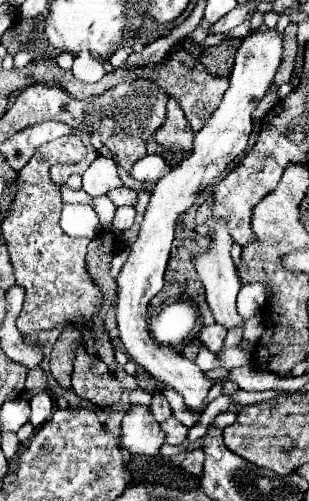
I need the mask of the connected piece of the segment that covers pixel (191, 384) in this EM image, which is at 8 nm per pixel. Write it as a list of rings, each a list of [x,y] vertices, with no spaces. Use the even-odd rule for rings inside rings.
[[[276,30],[266,32],[252,32],[246,36],[236,52],[236,64],[230,74],[230,86],[214,110],[212,118],[206,126],[196,132],[194,136],[194,150],[192,154],[174,166],[166,176],[162,176],[156,188],[150,194],[148,208],[144,212],[144,220],[140,222],[140,232],[136,242],[130,246],[130,256],[122,266],[116,284],[118,284],[118,300],[116,300],[116,320],[120,330],[120,340],[124,342],[126,352],[132,356],[136,364],[140,364],[148,374],[156,380],[172,386],[186,402],[186,406],[204,406],[208,392],[212,388],[212,380],[190,360],[180,358],[168,346],[160,346],[150,330],[146,320],[146,308],[152,296],[156,296],[164,286],[164,270],[170,256],[170,246],[174,240],[174,226],[180,214],[184,214],[192,204],[194,198],[238,156],[244,152],[248,144],[248,136],[252,132],[252,110],[264,98],[268,84],[274,80],[276,68],[280,66],[282,58],[282,34]]]

